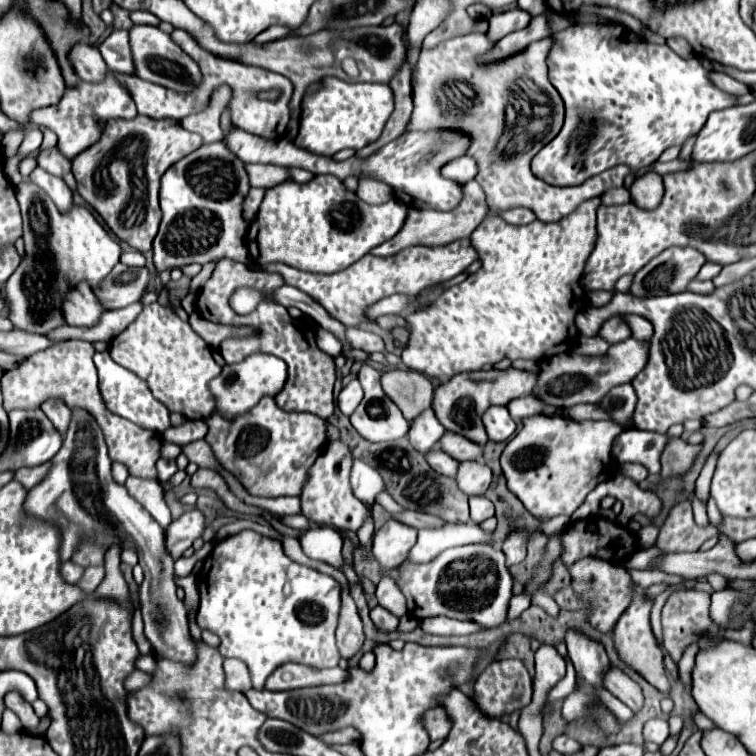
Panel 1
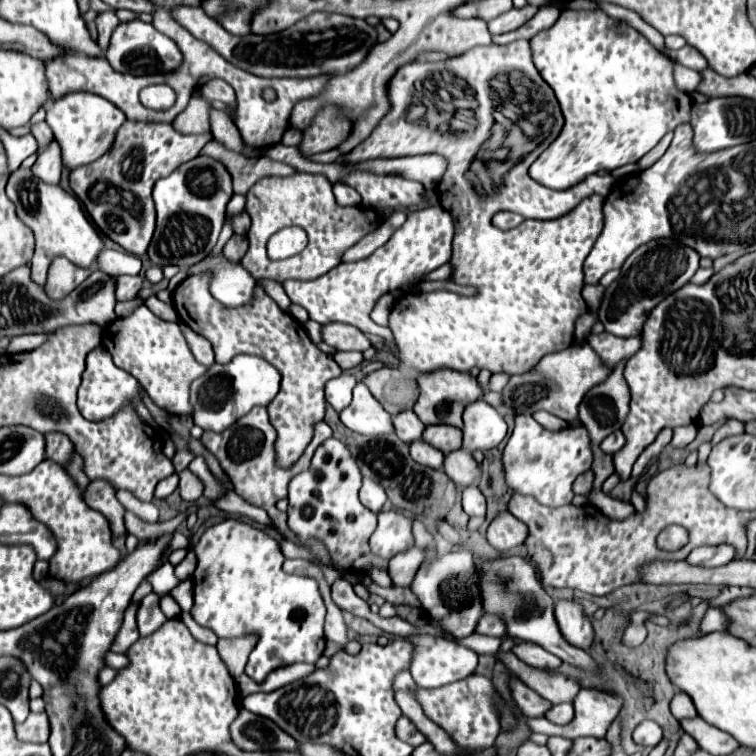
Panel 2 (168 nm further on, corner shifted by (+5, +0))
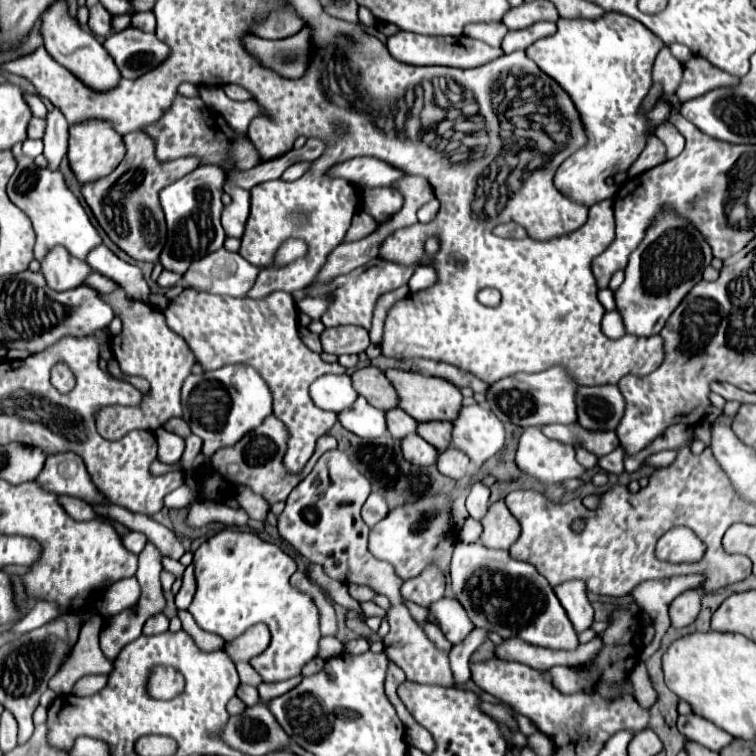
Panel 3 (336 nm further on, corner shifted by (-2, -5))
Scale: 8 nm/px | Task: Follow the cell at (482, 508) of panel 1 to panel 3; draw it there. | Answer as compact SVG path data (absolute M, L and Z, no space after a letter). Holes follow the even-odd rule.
M476 481L466 497L466 509L470 513L472 519L482 519L488 511L488 497L490 497L490 489L486 485L482 485L480 481Z

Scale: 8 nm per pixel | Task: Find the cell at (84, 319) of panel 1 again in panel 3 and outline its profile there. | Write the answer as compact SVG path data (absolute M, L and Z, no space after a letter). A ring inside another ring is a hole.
M54 247L40 265L48 287L54 291L68 291L72 287L80 287L92 273L92 267L88 263L74 259L64 247Z

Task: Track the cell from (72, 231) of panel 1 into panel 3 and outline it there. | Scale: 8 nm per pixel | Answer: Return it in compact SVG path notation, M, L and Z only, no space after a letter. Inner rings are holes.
M20 145L12 147L12 153L18 161L18 169L10 177L8 183L8 197L30 217L34 231L36 231L36 247L34 255L36 261L42 261L48 251L56 245L62 245L68 249L70 255L76 259L86 261L88 253L102 243L98 231L90 223L84 207L76 199L76 195L66 187L64 177L60 171L50 171L50 169L36 169L34 161L30 157L20 155Z

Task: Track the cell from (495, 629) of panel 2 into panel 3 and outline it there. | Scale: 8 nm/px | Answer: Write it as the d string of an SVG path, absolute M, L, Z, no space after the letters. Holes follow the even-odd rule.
M474 629L460 645L454 645L450 651L450 667L456 677L456 685L464 685L470 679L470 655L488 639L488 631Z

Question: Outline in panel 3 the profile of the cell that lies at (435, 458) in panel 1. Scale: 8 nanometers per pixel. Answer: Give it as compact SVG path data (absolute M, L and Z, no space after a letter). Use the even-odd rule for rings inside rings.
M408 435L406 439L402 439L402 453L406 461L420 465L420 467L434 465L438 459L438 449L434 449L420 435Z

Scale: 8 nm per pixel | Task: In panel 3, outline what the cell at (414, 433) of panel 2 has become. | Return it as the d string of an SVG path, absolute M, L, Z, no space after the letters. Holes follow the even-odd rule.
M400 407L398 409L390 409L386 413L386 421L388 421L388 433L394 437L394 439L404 439L406 435L410 433L416 433L418 429L418 421L412 419L406 411L402 411Z

